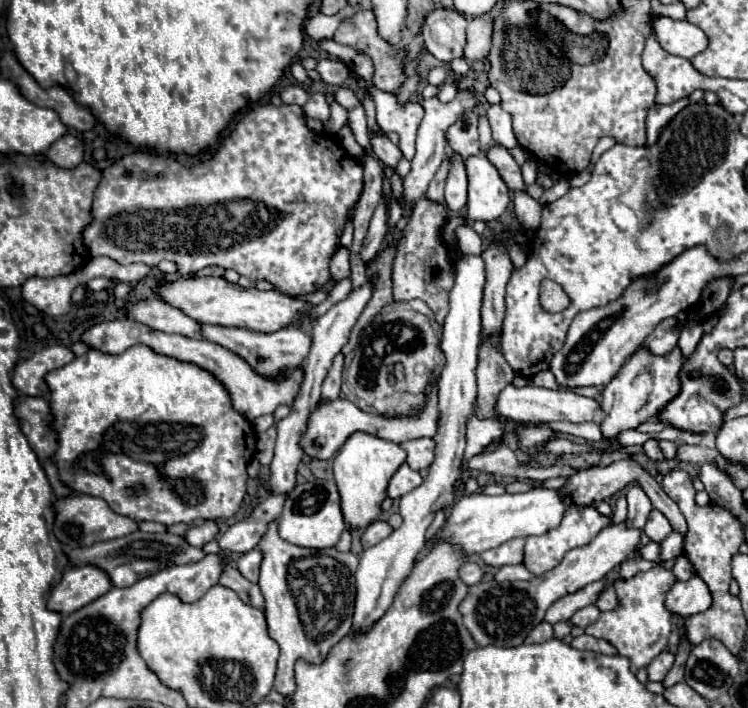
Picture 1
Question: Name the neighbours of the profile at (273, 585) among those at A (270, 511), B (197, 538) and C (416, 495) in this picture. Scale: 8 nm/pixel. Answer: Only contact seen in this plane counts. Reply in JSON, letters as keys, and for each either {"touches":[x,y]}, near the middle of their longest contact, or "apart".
{"A":{"touches":[266,532]},"B":"apart","C":{"touches":[355,594]}}

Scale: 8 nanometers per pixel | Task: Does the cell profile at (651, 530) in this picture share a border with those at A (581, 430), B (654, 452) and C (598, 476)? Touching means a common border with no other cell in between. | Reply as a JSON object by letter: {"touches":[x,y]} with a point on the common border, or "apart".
{"A":"apart","B":"apart","C":{"touches":[664,516]}}

